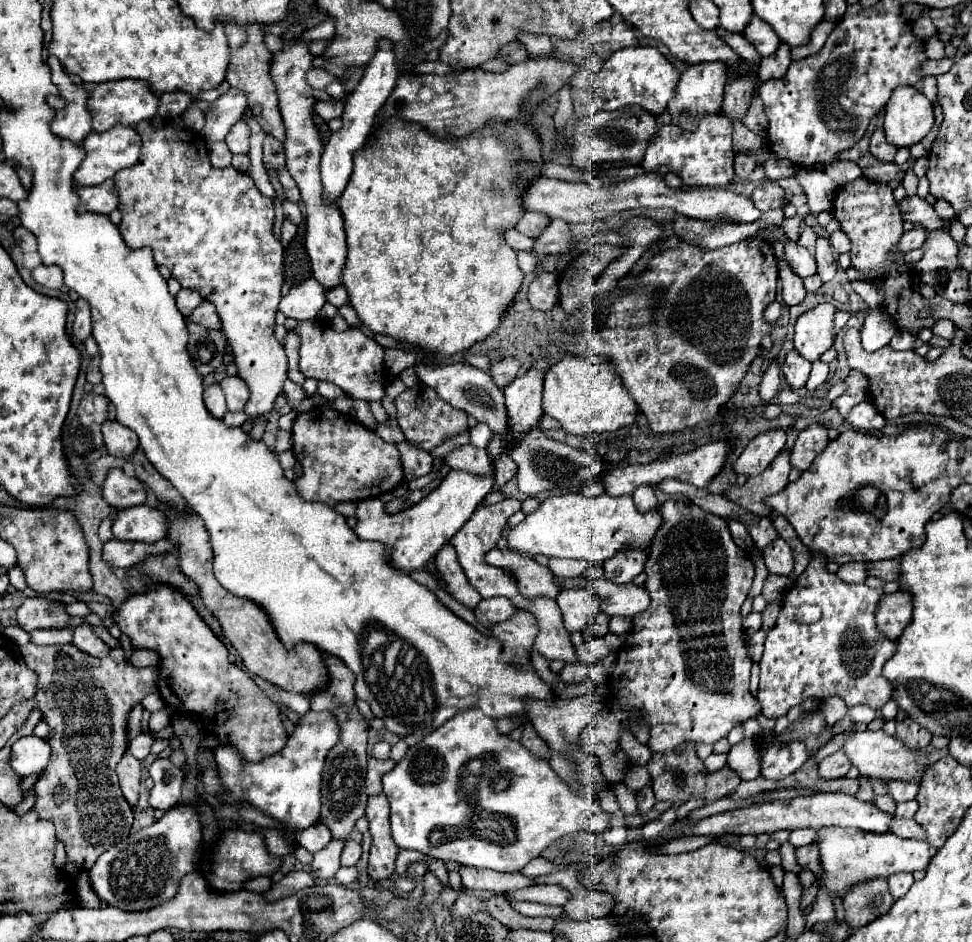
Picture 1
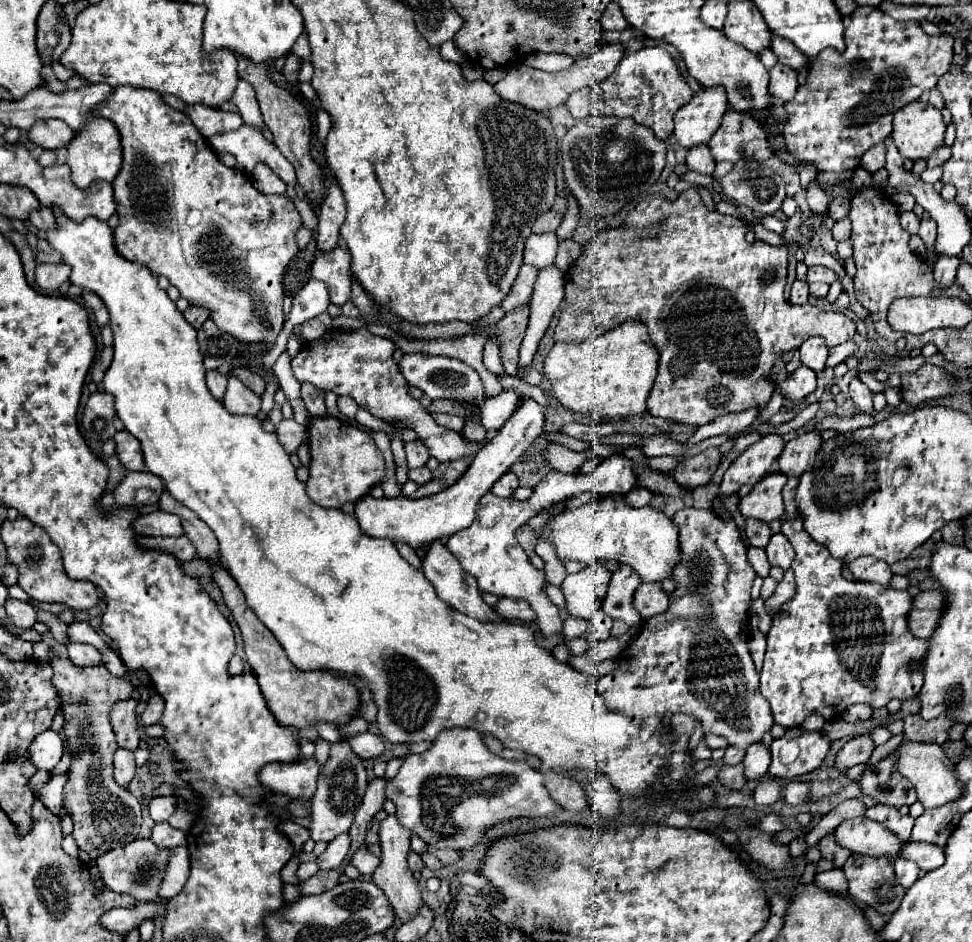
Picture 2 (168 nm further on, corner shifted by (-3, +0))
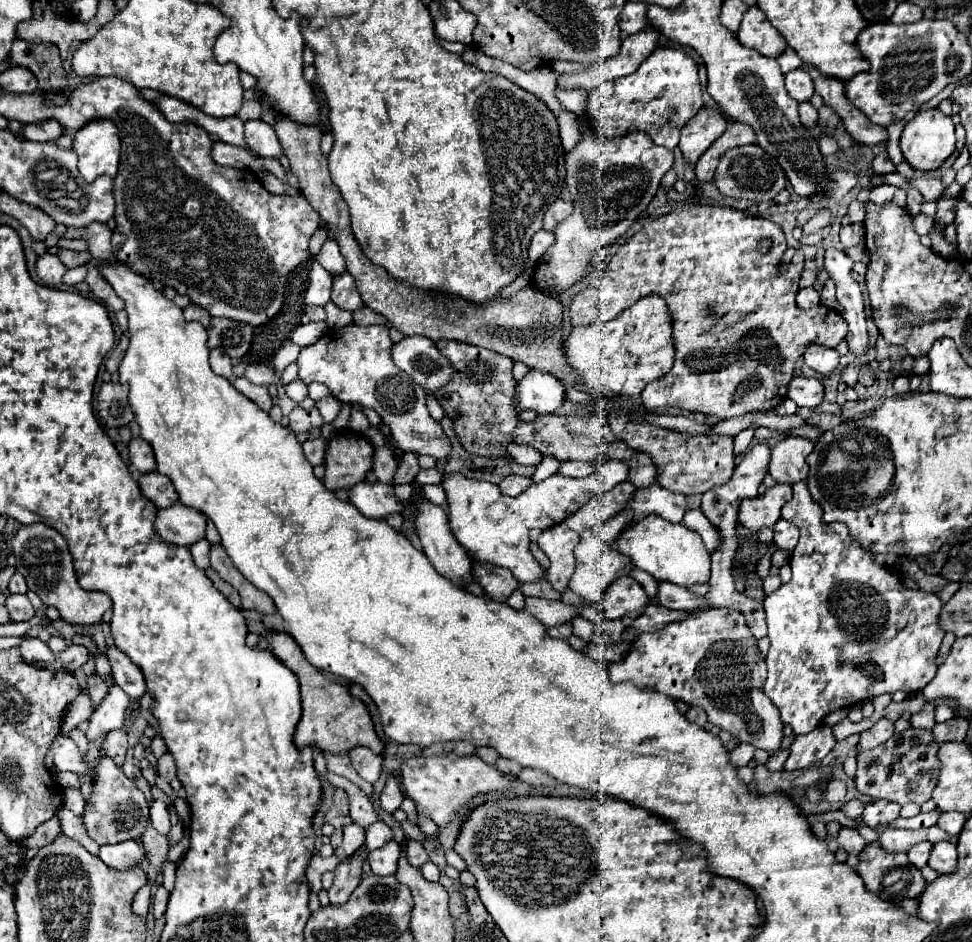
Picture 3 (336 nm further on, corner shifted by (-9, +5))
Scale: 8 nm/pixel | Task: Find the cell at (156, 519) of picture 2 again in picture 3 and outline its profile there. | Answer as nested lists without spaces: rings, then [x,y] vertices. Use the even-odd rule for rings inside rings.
[[[177,504],[177,544],[191,546],[201,538],[205,538],[205,516],[195,508]]]

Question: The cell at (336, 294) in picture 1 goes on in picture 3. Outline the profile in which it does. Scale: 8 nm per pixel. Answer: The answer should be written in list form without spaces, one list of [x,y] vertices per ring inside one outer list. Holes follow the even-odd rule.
[[[359,308],[353,312],[353,322],[361,324],[361,326],[371,326],[371,324],[385,324],[385,318],[381,314],[371,312],[369,308]]]

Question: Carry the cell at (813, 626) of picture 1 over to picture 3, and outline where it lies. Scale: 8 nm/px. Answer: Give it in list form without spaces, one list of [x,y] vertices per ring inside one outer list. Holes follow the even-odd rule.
[[[795,484],[793,500],[781,510],[781,518],[793,522],[801,532],[799,544],[789,560],[793,576],[789,584],[783,584],[763,600],[771,640],[765,656],[769,674],[763,690],[779,708],[783,724],[789,724],[795,734],[807,734],[829,712],[867,702],[873,696],[893,694],[897,690],[907,694],[923,690],[937,672],[935,658],[945,636],[937,624],[941,600],[935,594],[903,588],[893,570],[875,564],[873,554],[849,538],[847,526],[841,522],[825,524],[821,516],[823,510],[811,498],[807,484]]]

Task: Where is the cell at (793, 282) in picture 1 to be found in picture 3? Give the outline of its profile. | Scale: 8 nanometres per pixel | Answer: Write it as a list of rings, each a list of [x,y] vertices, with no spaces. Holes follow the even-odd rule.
[[[813,286],[801,288],[801,290],[797,292],[797,306],[799,306],[799,308],[807,310],[807,308],[813,308],[813,306],[817,306],[817,304],[819,304],[819,294],[817,294],[817,290],[815,290]]]

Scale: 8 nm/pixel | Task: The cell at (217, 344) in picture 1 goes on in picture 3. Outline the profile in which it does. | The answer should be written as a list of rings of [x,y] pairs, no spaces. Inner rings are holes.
[[[211,318],[209,324],[209,340],[207,346],[219,348],[223,352],[227,352],[231,358],[241,358],[249,346],[251,346],[251,338],[253,338],[253,328],[241,322],[233,322],[227,318]]]

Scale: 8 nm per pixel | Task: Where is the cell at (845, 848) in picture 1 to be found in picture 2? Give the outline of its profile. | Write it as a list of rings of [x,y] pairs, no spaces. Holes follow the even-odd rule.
[[[909,841],[899,857],[913,859],[919,865],[919,869],[923,869],[923,871],[933,871],[945,863],[943,849],[939,845],[933,845],[933,843]]]

